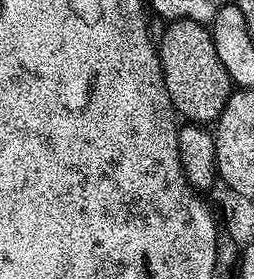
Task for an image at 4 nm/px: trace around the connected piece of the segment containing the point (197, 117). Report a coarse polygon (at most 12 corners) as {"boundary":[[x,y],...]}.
{"boundary":[[172,20],[157,51],[171,107],[214,125],[233,85],[206,24]]}

